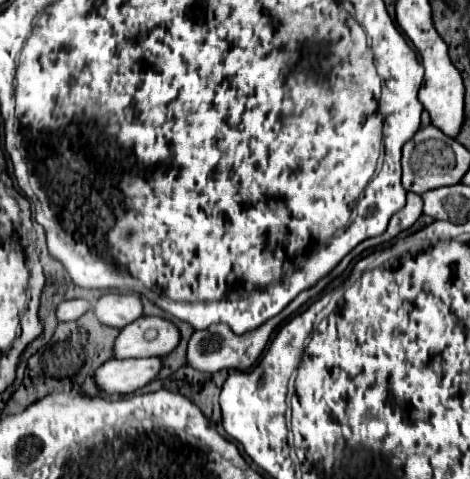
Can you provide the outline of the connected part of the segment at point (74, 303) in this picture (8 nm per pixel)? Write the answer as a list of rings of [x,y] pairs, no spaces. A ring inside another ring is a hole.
[[[66,300],[62,304],[58,304],[56,308],[56,318],[58,322],[70,322],[70,320],[78,320],[86,310],[90,310],[92,304],[88,300]]]

